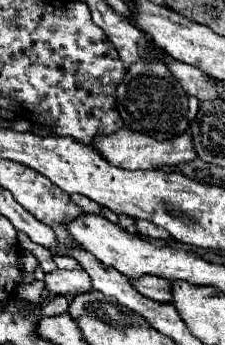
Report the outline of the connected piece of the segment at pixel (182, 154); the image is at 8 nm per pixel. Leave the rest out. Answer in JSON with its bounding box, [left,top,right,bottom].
[93,129,195,169]

